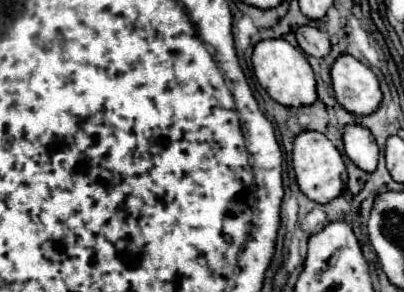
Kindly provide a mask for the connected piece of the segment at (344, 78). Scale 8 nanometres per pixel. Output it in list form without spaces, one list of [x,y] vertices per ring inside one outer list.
[[[339,55],[331,67],[335,97],[355,115],[369,115],[379,107],[381,89],[373,71],[353,55]]]

